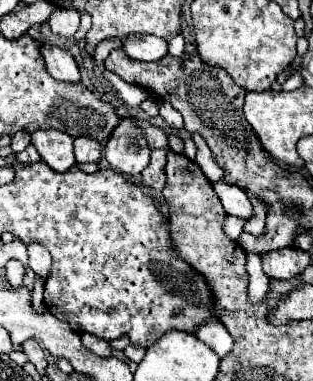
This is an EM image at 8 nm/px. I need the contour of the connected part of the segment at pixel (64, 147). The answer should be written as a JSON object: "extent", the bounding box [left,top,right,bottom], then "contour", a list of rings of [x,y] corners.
{"extent":[31,129,75,171],"contour":[[[51,129],[35,131],[31,135],[31,143],[37,147],[41,159],[55,171],[67,171],[71,165],[75,165],[71,135]]]}

